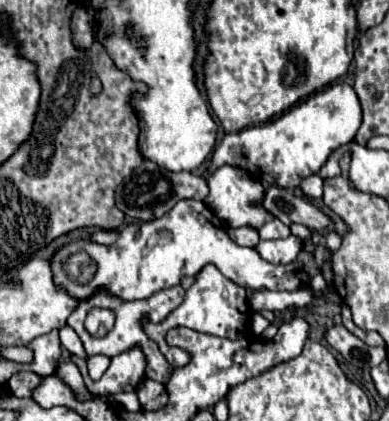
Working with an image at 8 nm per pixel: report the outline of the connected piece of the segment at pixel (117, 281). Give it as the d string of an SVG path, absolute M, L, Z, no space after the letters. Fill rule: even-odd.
M187 200L177 202L163 218L155 218L151 222L133 222L123 226L119 240L113 246L101 246L91 242L89 238L75 240L61 250L53 254L53 272L57 286L65 288L71 296L85 300L93 294L105 290L113 296L119 296L123 300L141 300L151 296L157 290L171 288L179 284L181 276L195 276L205 264L215 264L229 280L235 284L249 288L249 290L297 290L301 286L307 286L311 276L321 274L323 264L333 258L333 252L323 246L315 244L311 252L301 250L295 262L291 264L271 264L263 262L259 258L259 252L249 246L239 246L231 240L227 234L227 226L215 218L211 208L205 202L199 200ZM77 248L85 250L89 258L97 264L95 276L87 284L77 284L67 276L63 270L63 262L77 252Z

